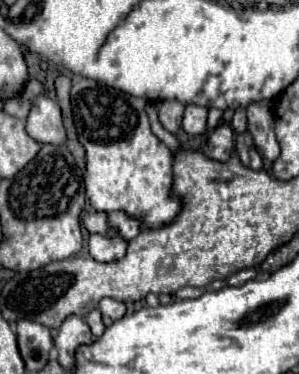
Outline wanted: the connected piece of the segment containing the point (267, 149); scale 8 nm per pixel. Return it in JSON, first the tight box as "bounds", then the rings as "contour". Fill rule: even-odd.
{"bounds":[247,101,279,161],"contour":[[[255,101],[247,107],[247,119],[249,119],[249,133],[255,141],[257,151],[263,155],[263,159],[273,161],[279,157],[279,143],[273,133],[273,113],[269,101]]]}

